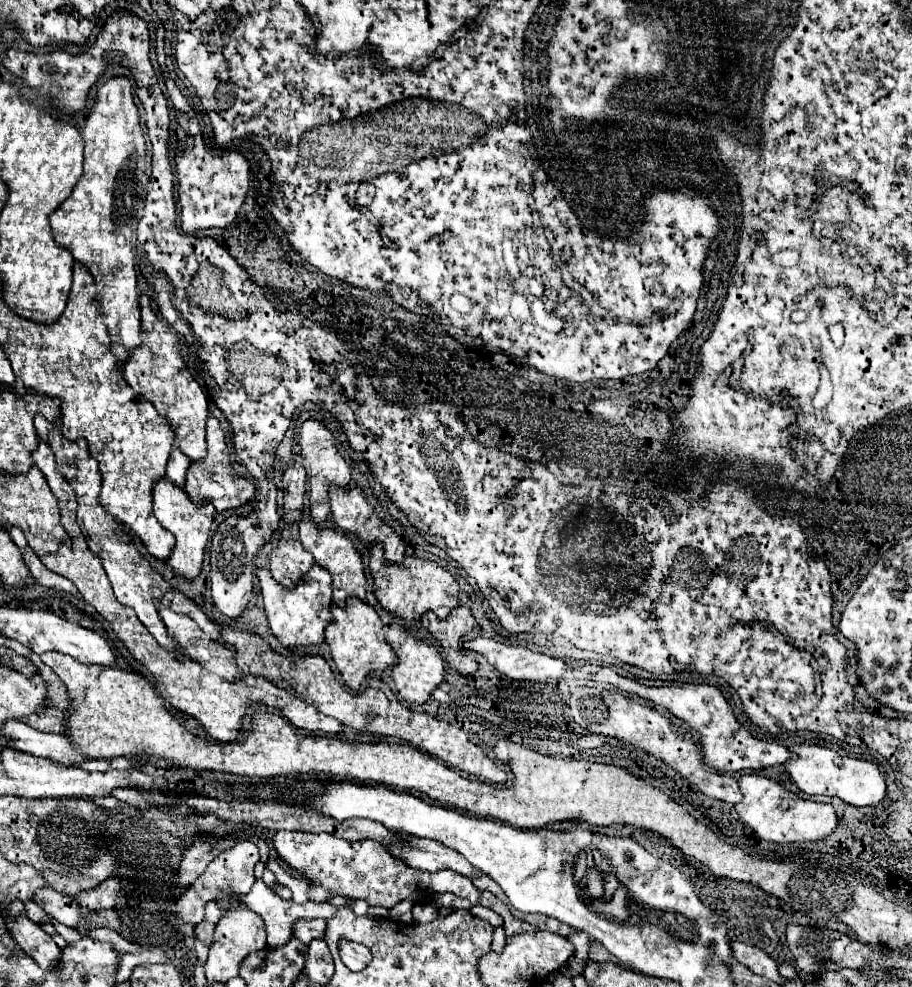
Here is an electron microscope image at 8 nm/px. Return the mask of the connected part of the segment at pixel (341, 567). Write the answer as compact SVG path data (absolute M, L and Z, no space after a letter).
M302 520L300 522L300 542L314 556L316 564L320 564L322 568L326 568L330 572L330 576L332 576L332 602L336 606L342 606L348 596L356 596L360 600L366 598L366 574L364 574L362 558L348 536L336 534L330 528L320 528L310 520L308 522Z

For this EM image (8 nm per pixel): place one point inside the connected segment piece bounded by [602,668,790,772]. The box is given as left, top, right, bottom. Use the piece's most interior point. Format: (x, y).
(726, 746)

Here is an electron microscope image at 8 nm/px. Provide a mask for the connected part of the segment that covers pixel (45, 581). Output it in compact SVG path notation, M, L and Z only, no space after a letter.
M10 528L10 538L12 538L12 540L16 542L16 546L20 548L22 558L24 558L24 564L28 566L28 570L30 570L30 574L32 574L32 578L34 578L36 582L40 582L40 584L46 586L46 588L54 588L54 590L60 590L60 592L68 592L68 594L72 594L74 598L82 600L78 588L76 588L70 580L66 580L66 578L50 572L50 570L40 562L40 558L34 556L34 552L30 552L30 548L28 548L28 544L26 544L26 538L22 536L22 532L18 532L18 528Z

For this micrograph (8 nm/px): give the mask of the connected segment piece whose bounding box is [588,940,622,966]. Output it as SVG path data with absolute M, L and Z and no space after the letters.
M590 940L590 950L588 950L588 958L592 962L614 962L618 966L622 966L622 962L614 960L614 956L610 956L610 952L606 952L606 948L602 948L602 944Z

